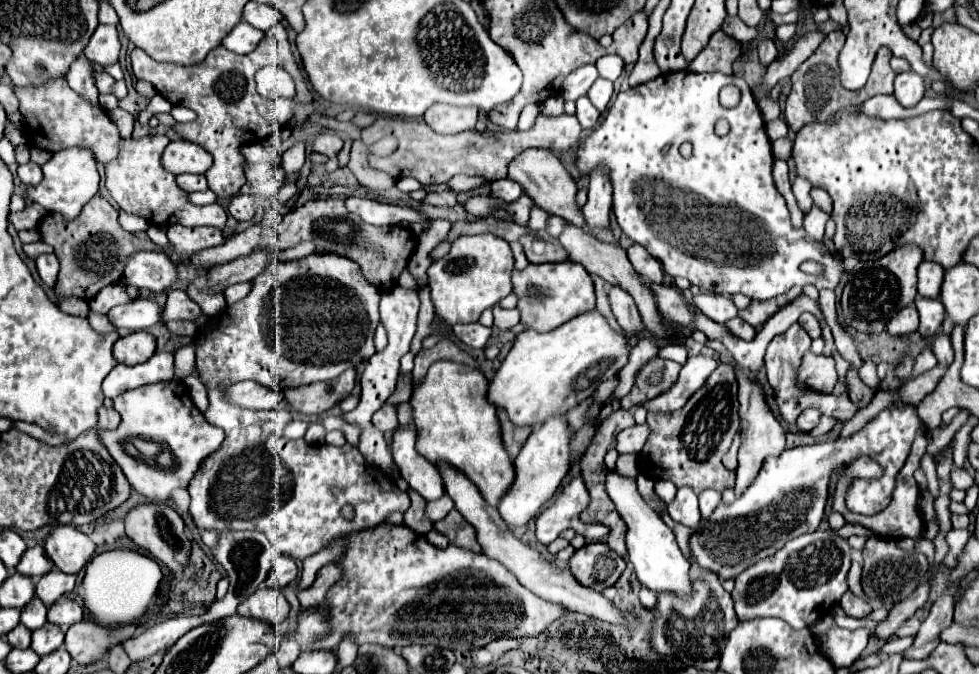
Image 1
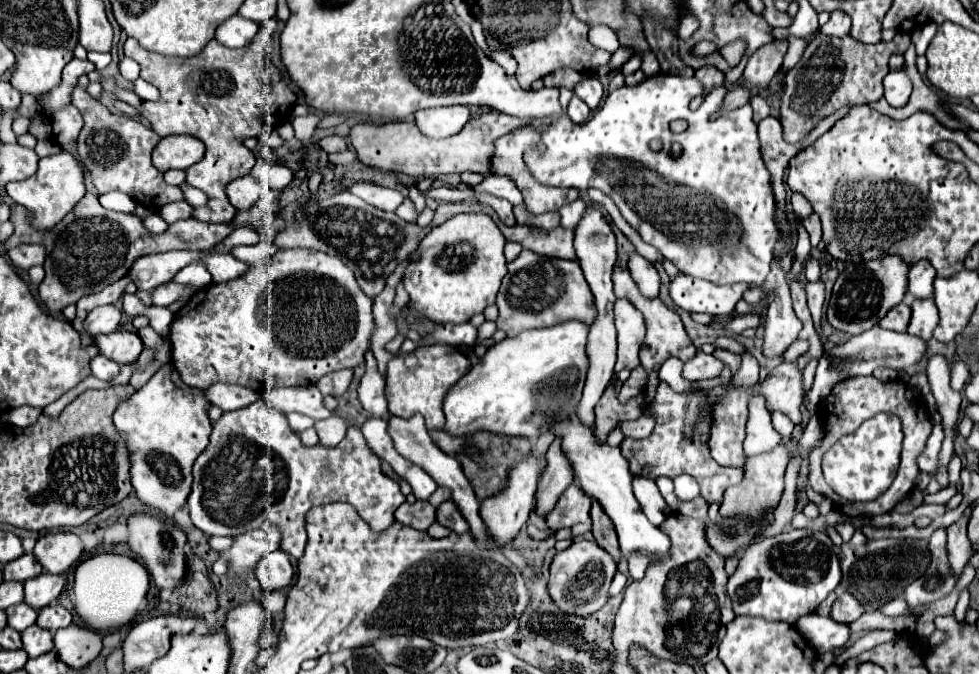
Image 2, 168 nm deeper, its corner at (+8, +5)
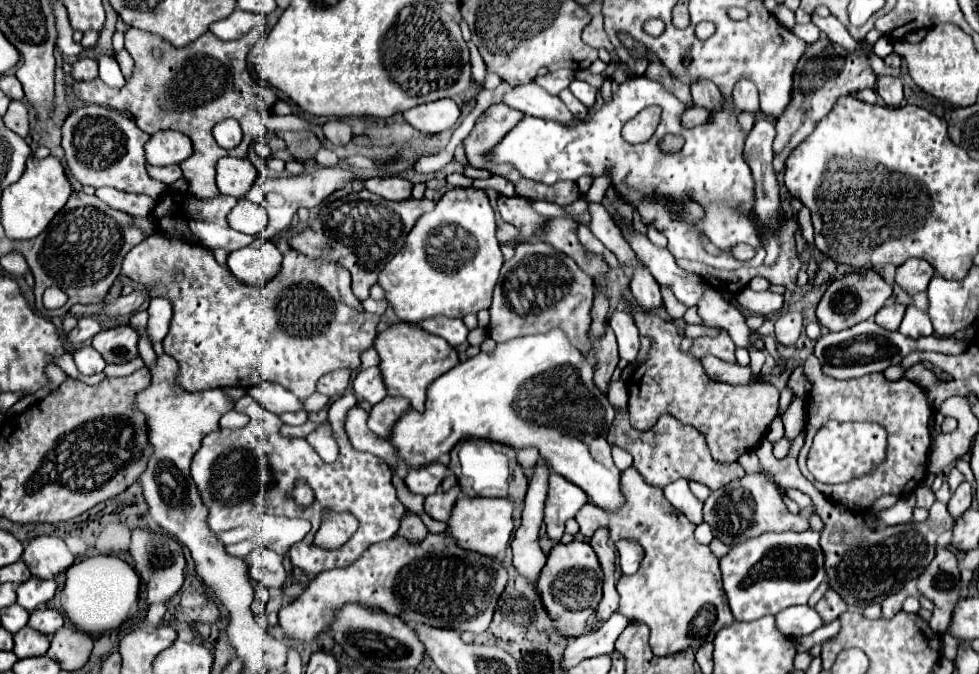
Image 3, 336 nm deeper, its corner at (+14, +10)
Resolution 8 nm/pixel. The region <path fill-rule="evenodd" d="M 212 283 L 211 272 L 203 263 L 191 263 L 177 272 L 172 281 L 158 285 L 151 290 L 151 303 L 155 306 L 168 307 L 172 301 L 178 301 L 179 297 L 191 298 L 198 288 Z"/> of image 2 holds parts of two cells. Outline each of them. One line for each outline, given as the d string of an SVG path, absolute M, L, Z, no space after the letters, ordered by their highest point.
M191 263L184 269L179 270L173 279L174 283L180 283L182 285L190 286L190 288L201 288L212 283L211 272L207 271L207 268L203 263Z
M168 281L167 284L158 285L157 288L151 290L151 303L155 306L168 307L172 301L178 301L179 297L187 296L191 298L196 292L196 288Z

